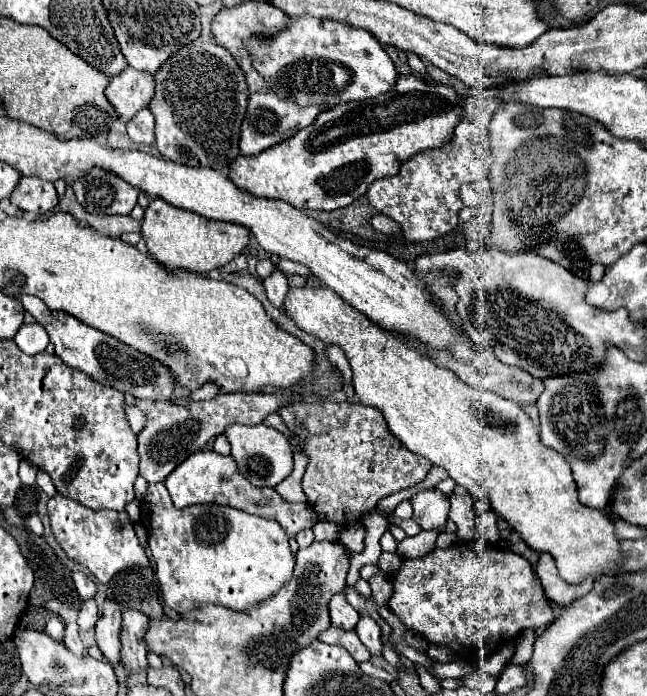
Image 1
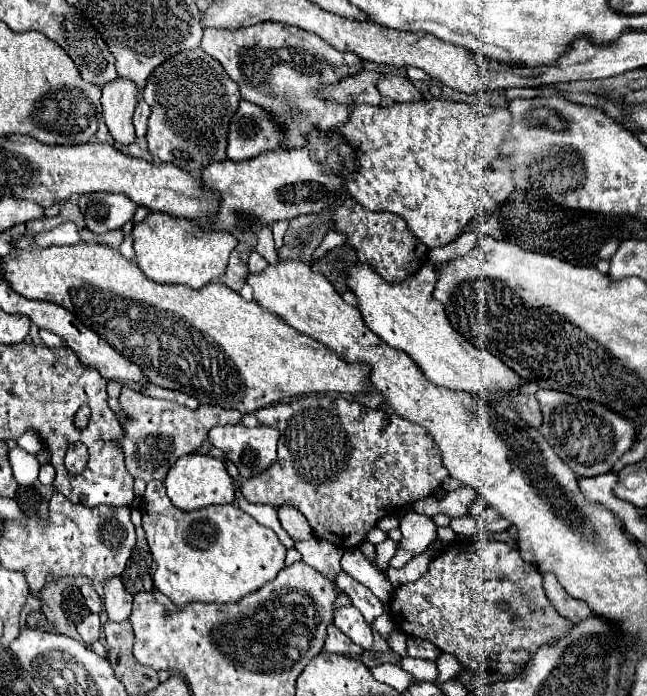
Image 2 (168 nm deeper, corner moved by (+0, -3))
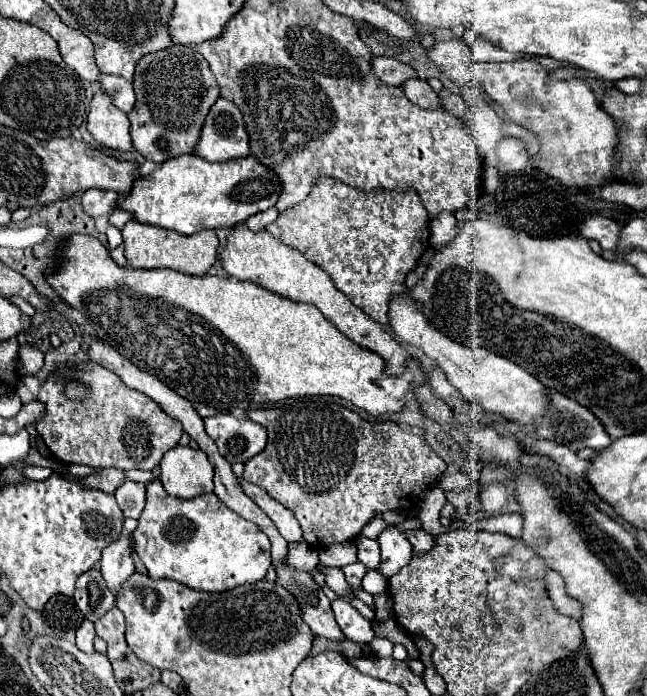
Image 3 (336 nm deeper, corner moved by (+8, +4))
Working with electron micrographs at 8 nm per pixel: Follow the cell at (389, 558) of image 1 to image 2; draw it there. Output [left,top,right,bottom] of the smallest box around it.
[389,511,437,569]

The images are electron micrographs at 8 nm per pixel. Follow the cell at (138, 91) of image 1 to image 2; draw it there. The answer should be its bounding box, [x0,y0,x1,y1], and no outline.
[103,79,137,145]

